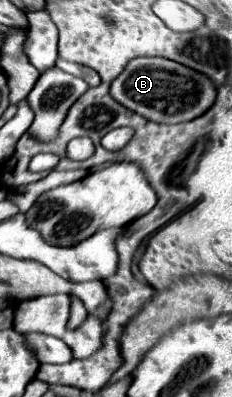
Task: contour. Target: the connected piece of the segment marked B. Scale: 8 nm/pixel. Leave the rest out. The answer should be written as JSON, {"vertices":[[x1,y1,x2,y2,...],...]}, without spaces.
{"vertices":[[140,56,130,60,124,72,112,80,110,96,128,110,152,122,178,124,204,114,216,98,216,88,206,74,196,72,184,64,166,60,162,56]]}

